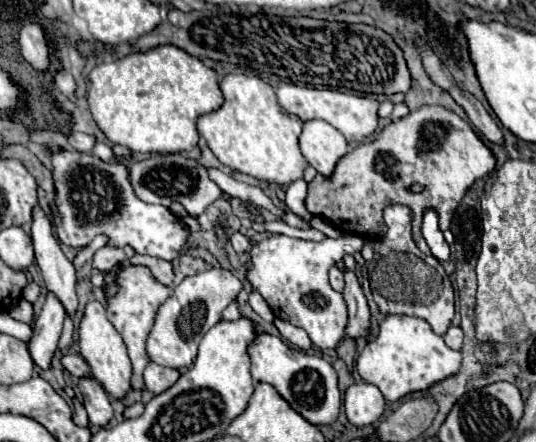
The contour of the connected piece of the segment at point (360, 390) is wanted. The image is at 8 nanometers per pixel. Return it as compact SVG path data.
M353 384L345 392L345 416L353 426L373 424L385 410L385 398L373 384Z

